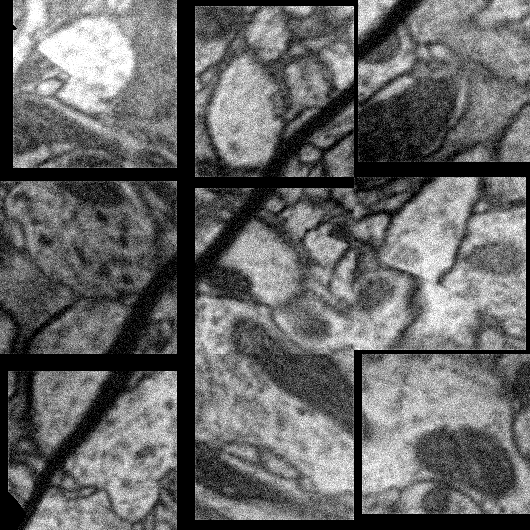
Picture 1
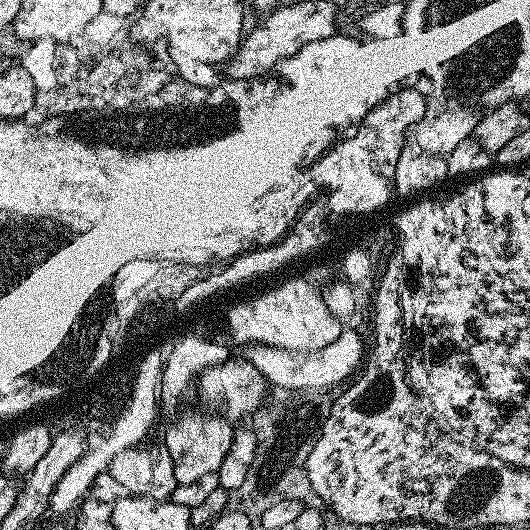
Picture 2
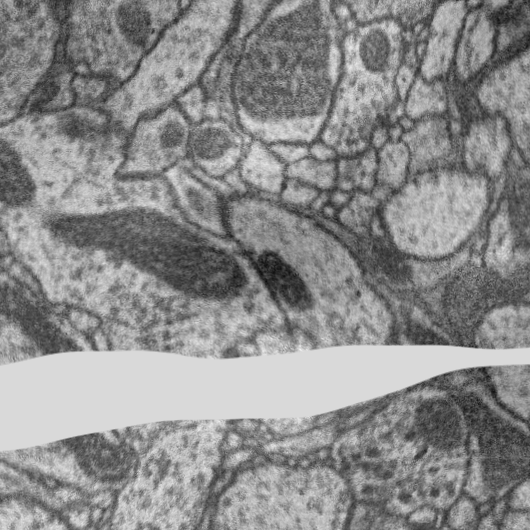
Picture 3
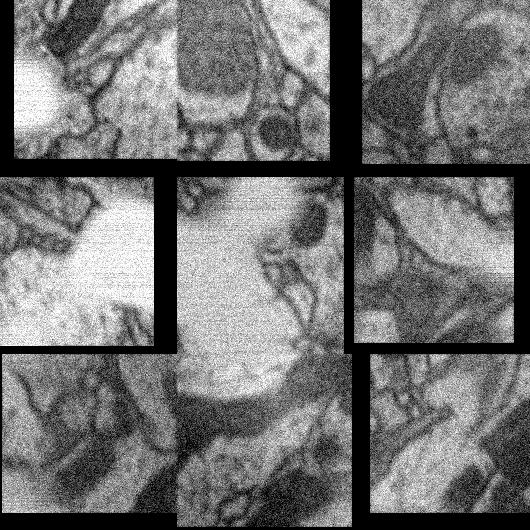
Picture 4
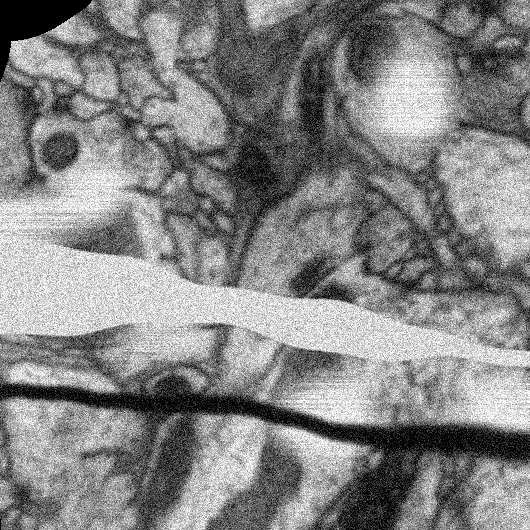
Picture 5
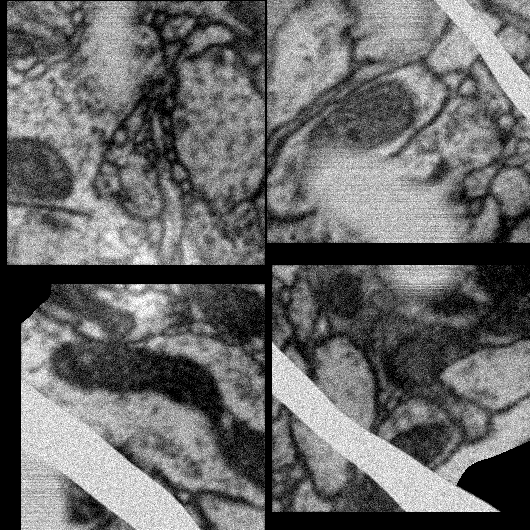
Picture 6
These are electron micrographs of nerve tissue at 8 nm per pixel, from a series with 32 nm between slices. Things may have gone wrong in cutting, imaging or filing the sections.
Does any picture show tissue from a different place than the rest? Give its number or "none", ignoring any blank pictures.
2

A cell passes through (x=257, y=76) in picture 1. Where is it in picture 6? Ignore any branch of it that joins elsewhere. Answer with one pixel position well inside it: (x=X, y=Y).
(x=342, y=397)

